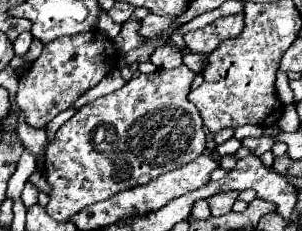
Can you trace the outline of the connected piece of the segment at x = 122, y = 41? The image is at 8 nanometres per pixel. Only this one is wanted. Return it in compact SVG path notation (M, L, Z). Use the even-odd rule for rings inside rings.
M133 19L133 21L123 23L121 27L123 27L123 29L121 29L121 33L113 39L113 41L115 41L115 45L117 45L117 49L119 49L121 53L127 53L127 51L131 51L131 49L135 49L135 47L139 47L139 45L143 43L141 35L137 33L139 23L137 23L135 19Z

